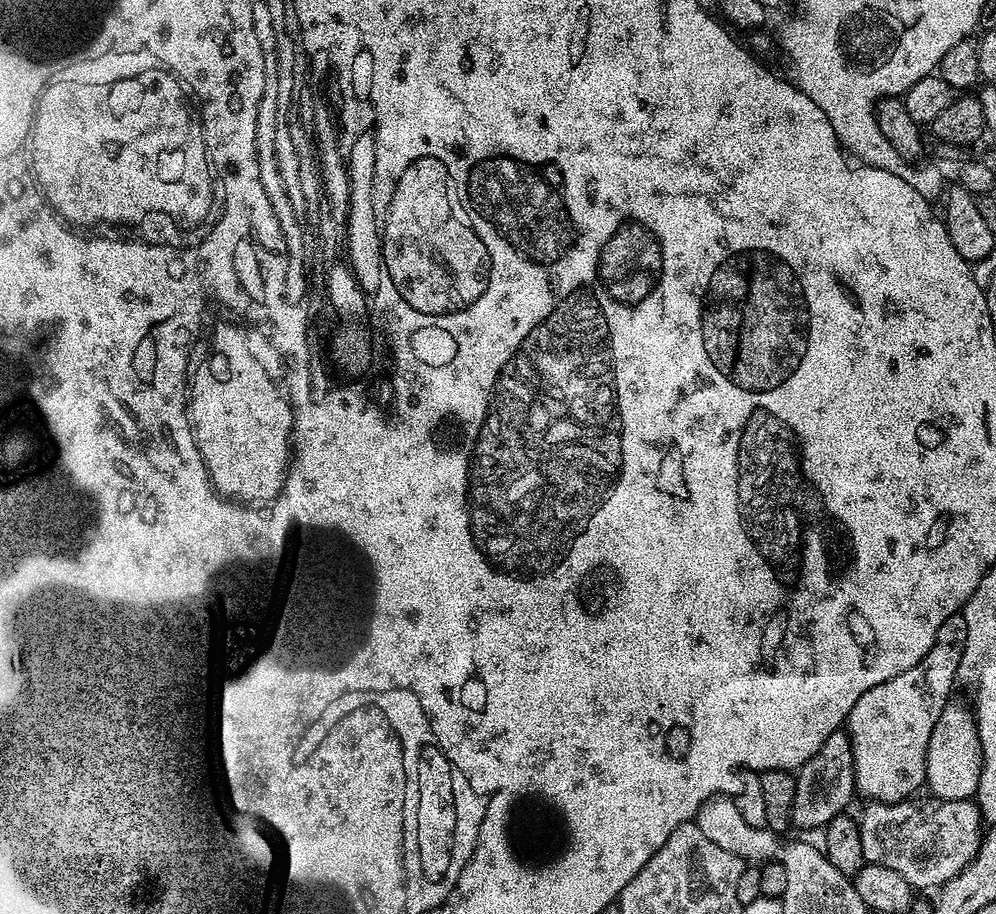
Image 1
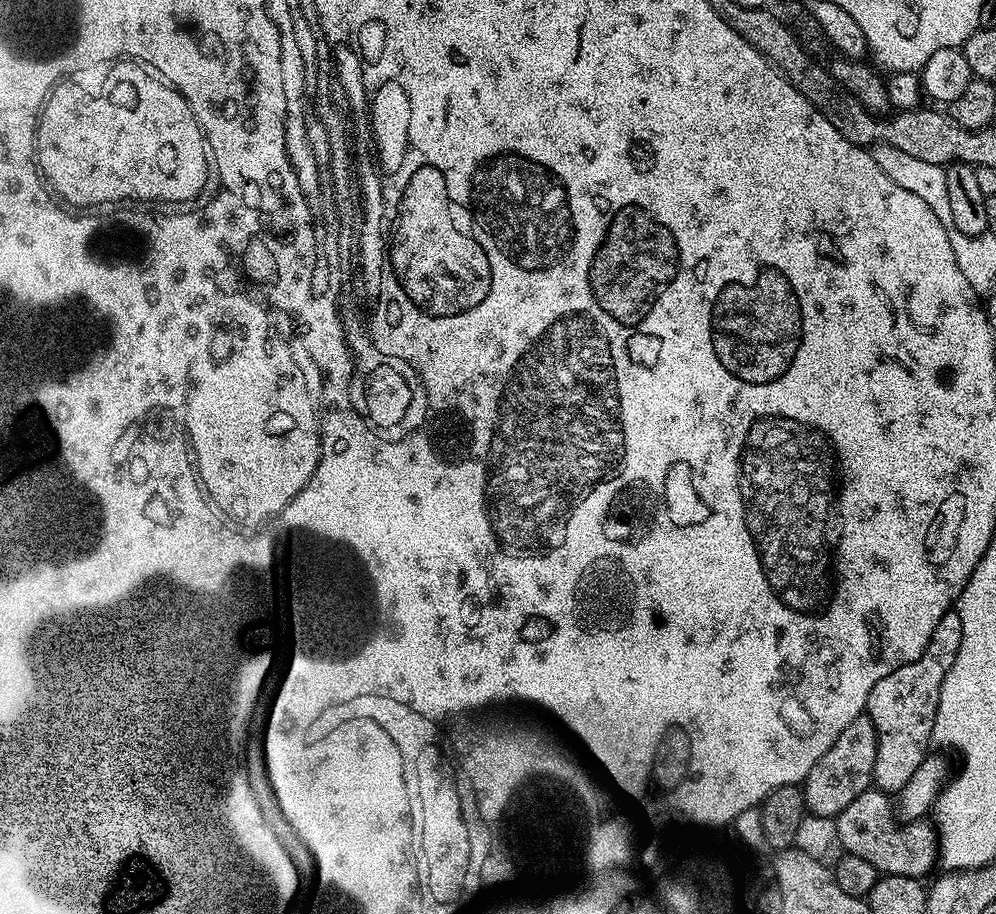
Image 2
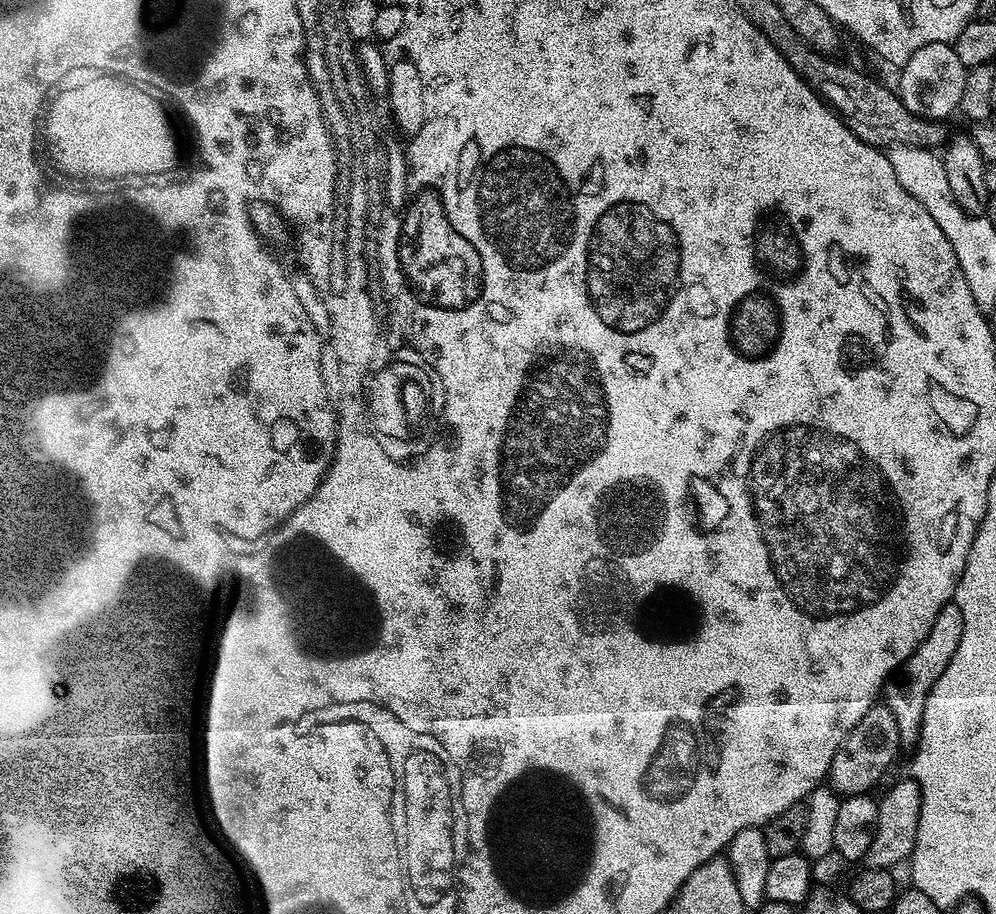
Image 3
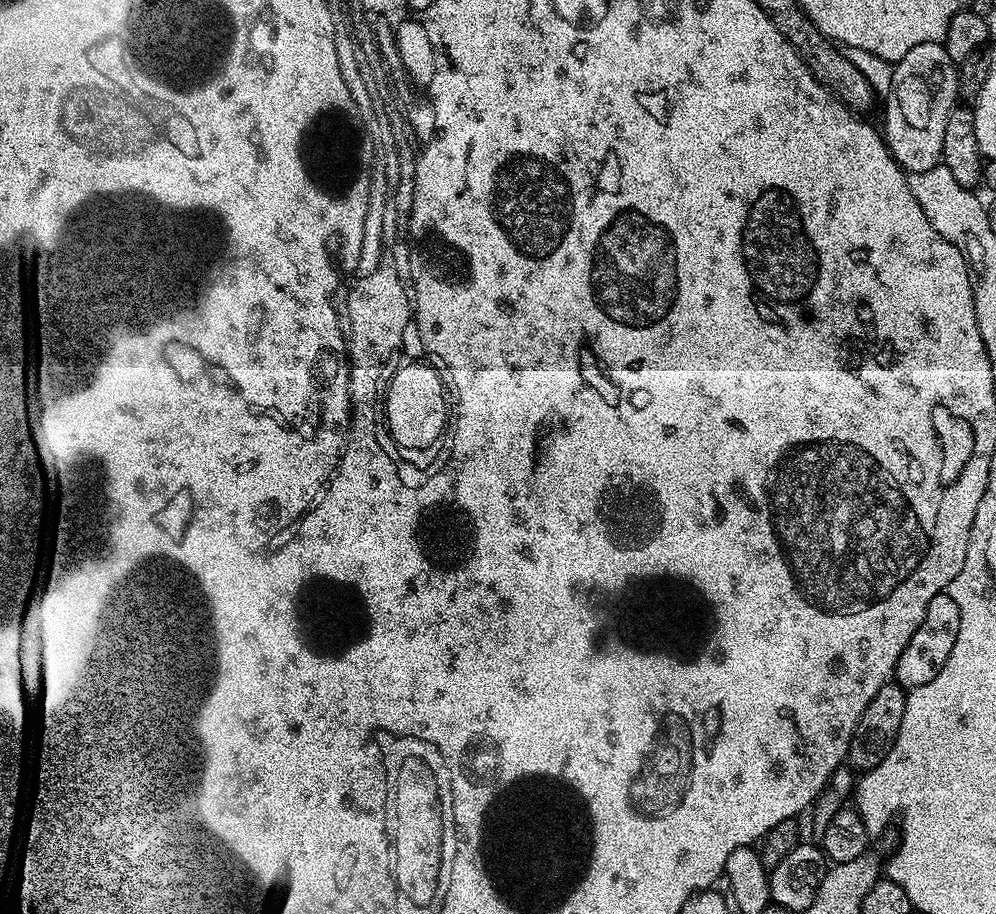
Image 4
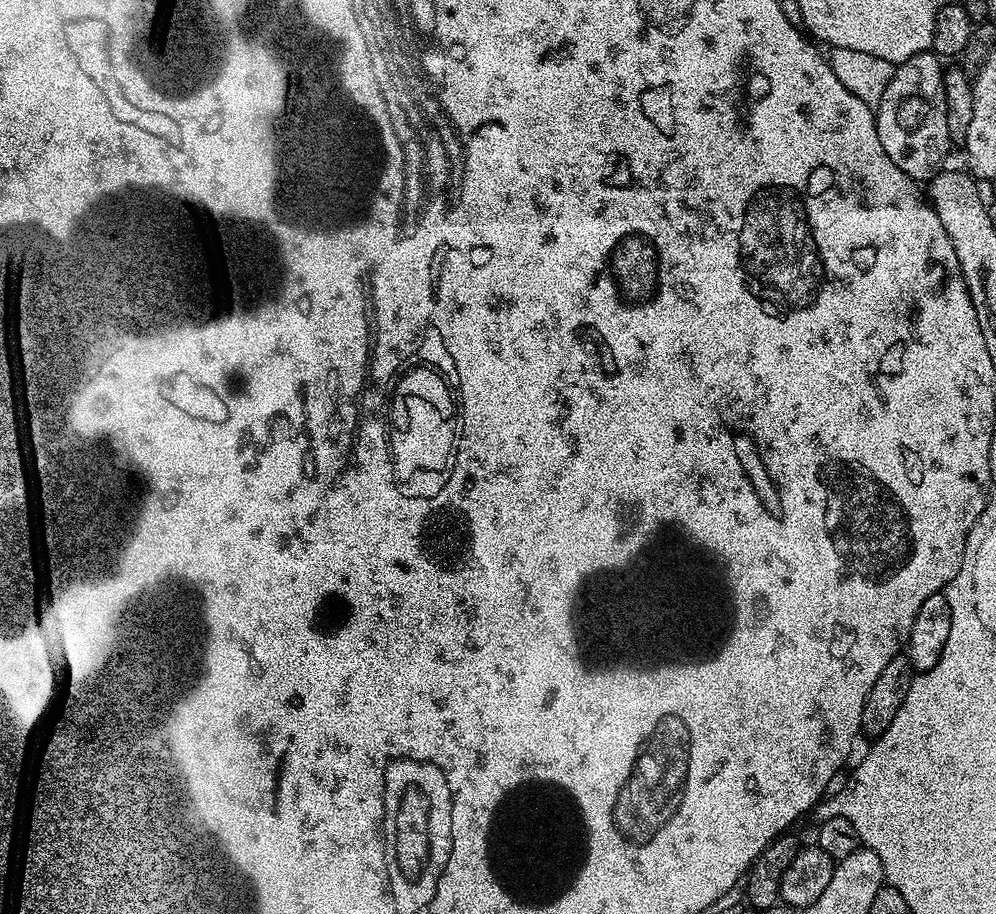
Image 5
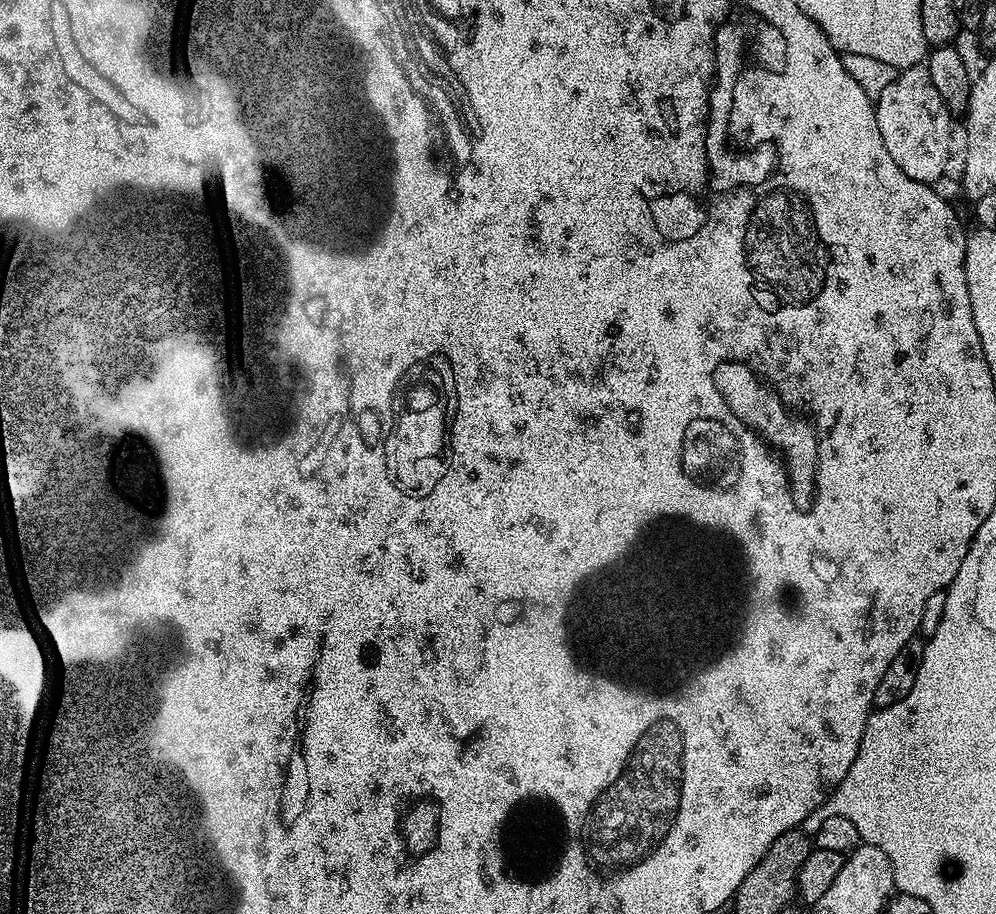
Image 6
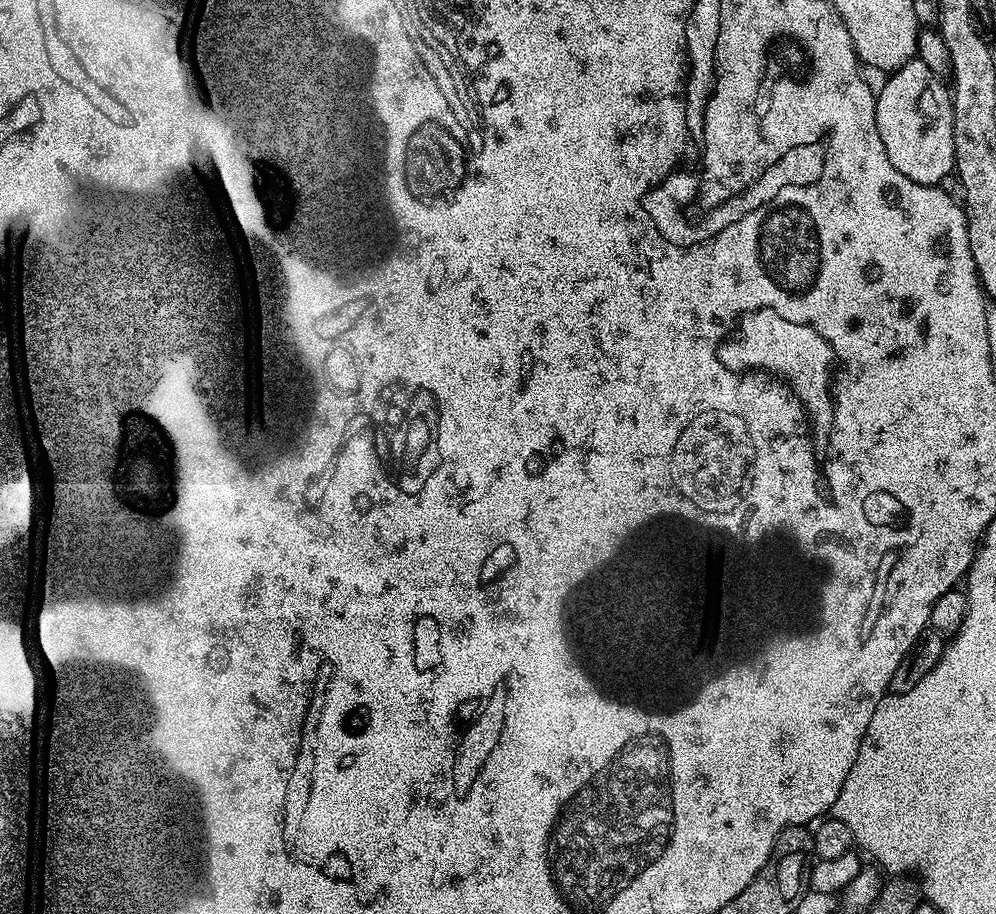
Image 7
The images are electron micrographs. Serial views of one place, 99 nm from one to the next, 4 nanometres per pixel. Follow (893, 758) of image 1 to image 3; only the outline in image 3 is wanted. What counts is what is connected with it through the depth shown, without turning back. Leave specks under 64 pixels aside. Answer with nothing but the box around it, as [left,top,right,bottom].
[882,603,962,745]

